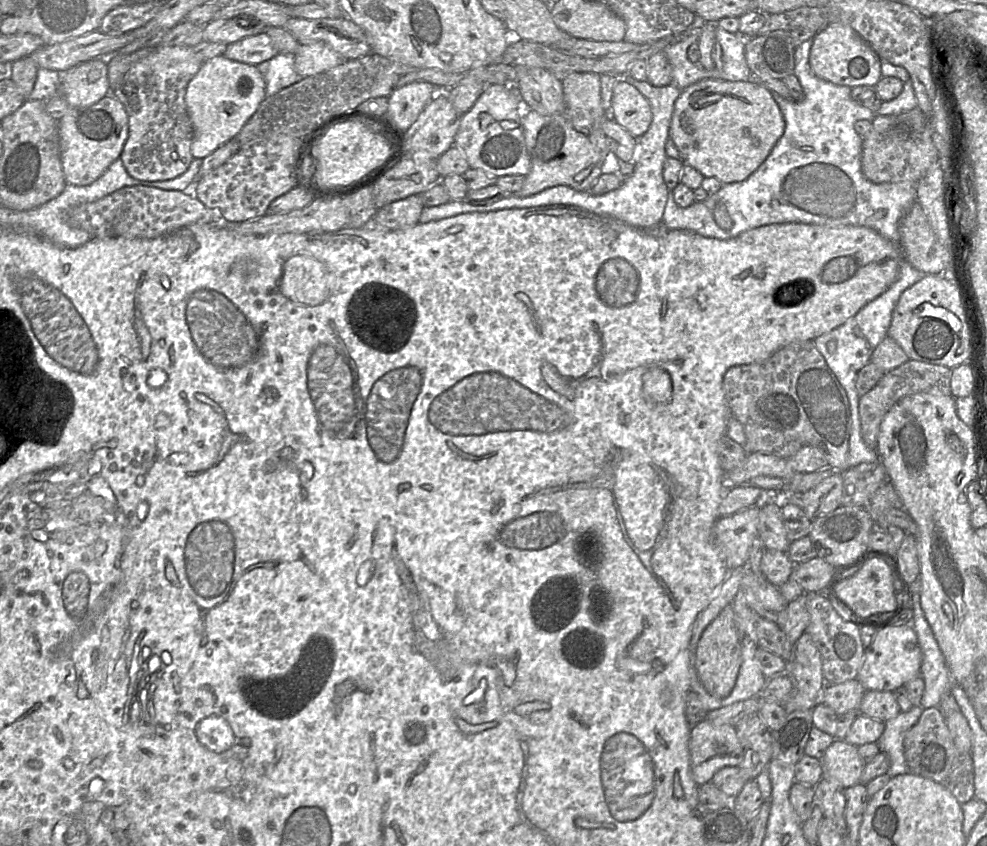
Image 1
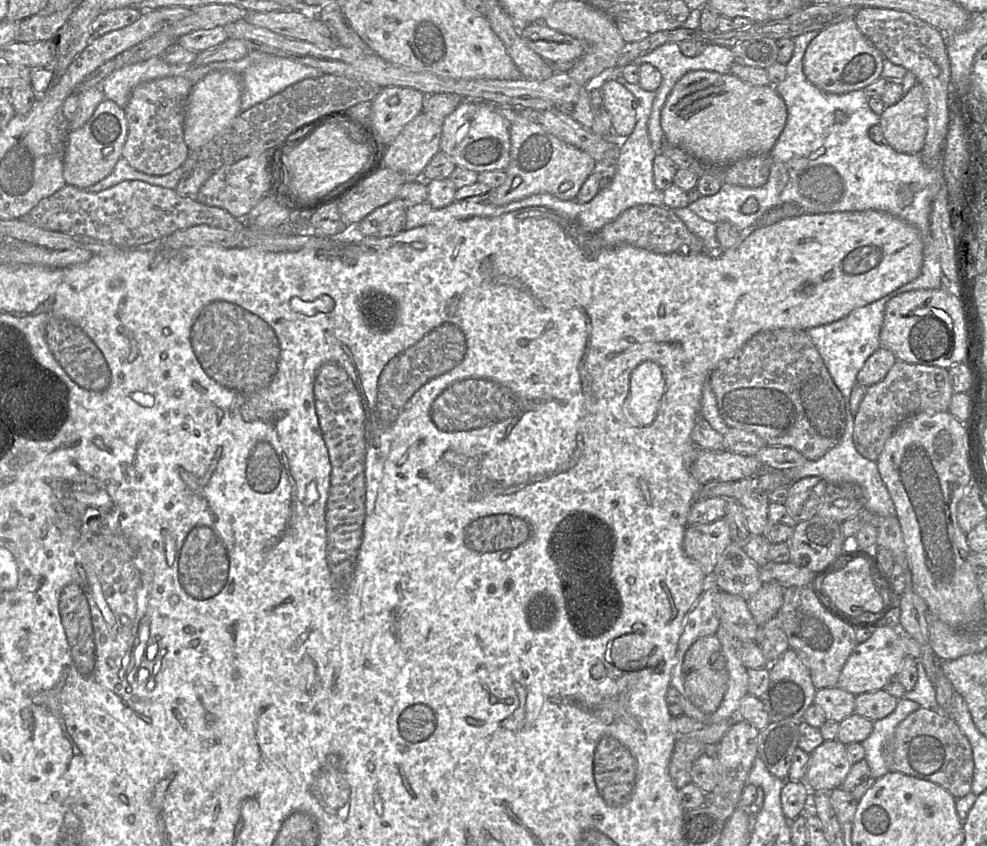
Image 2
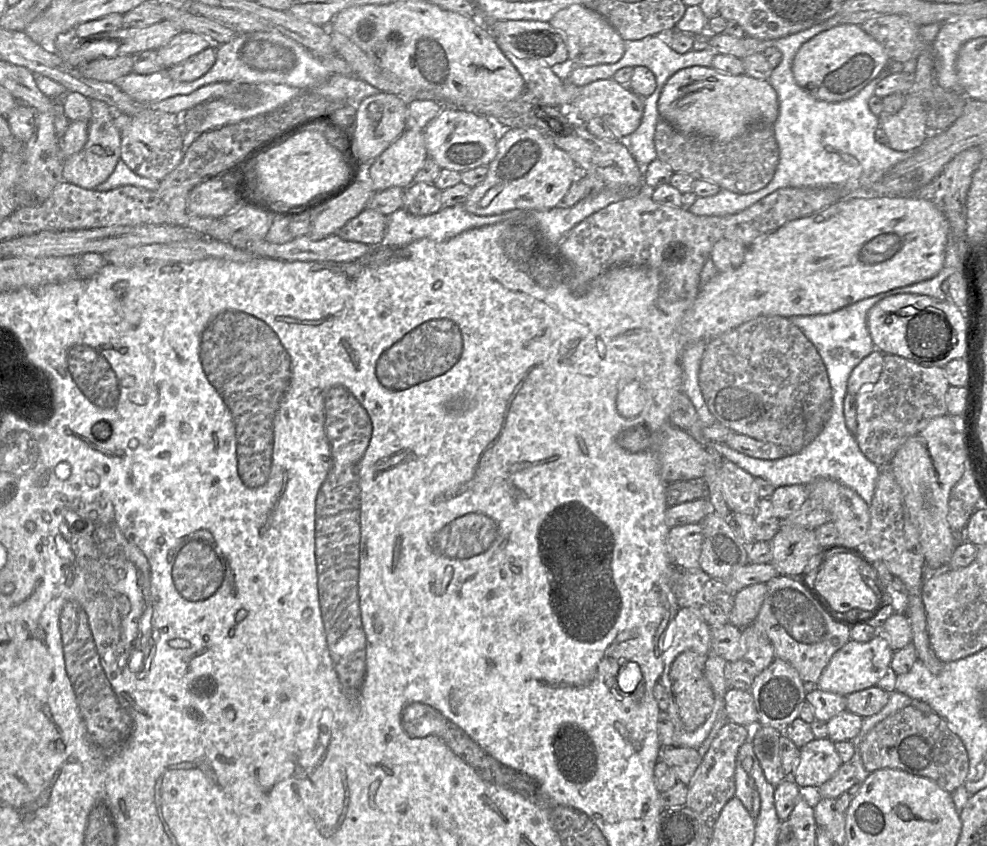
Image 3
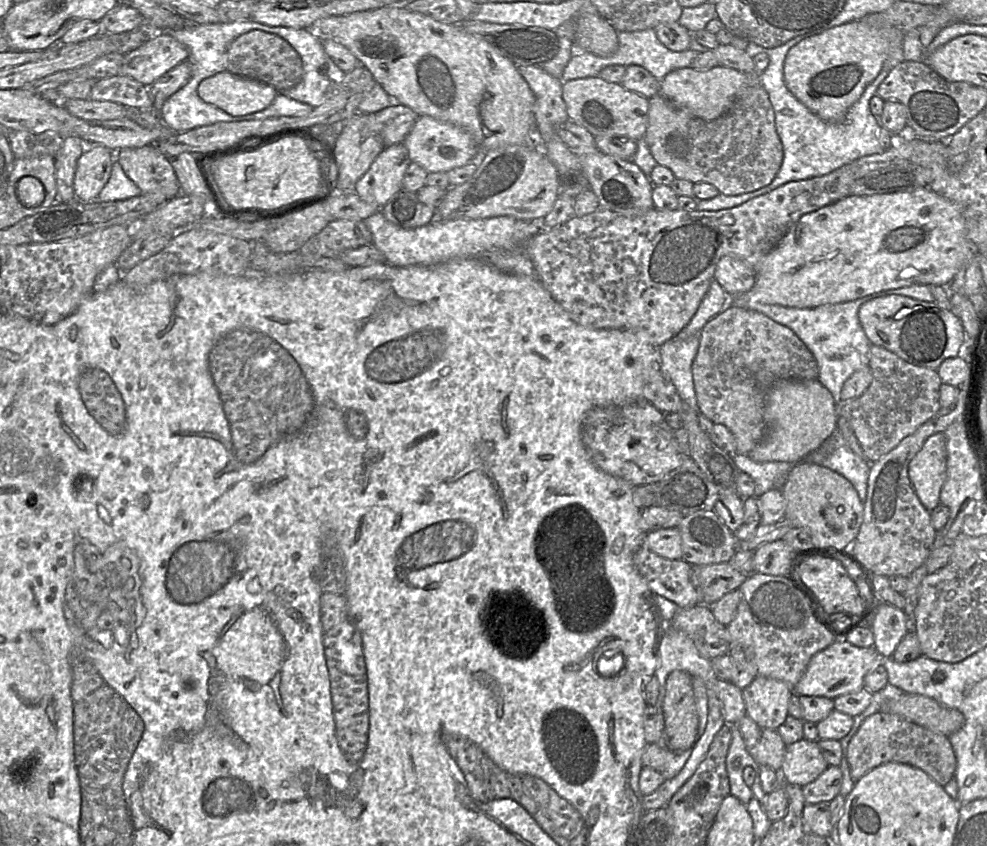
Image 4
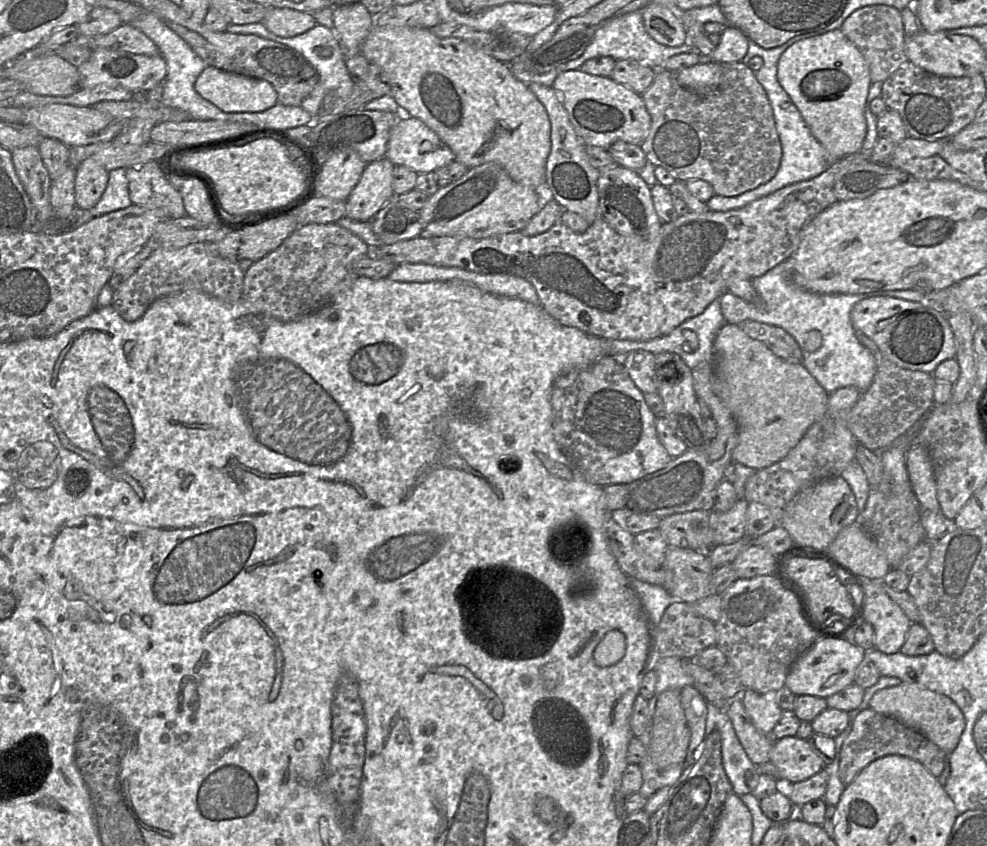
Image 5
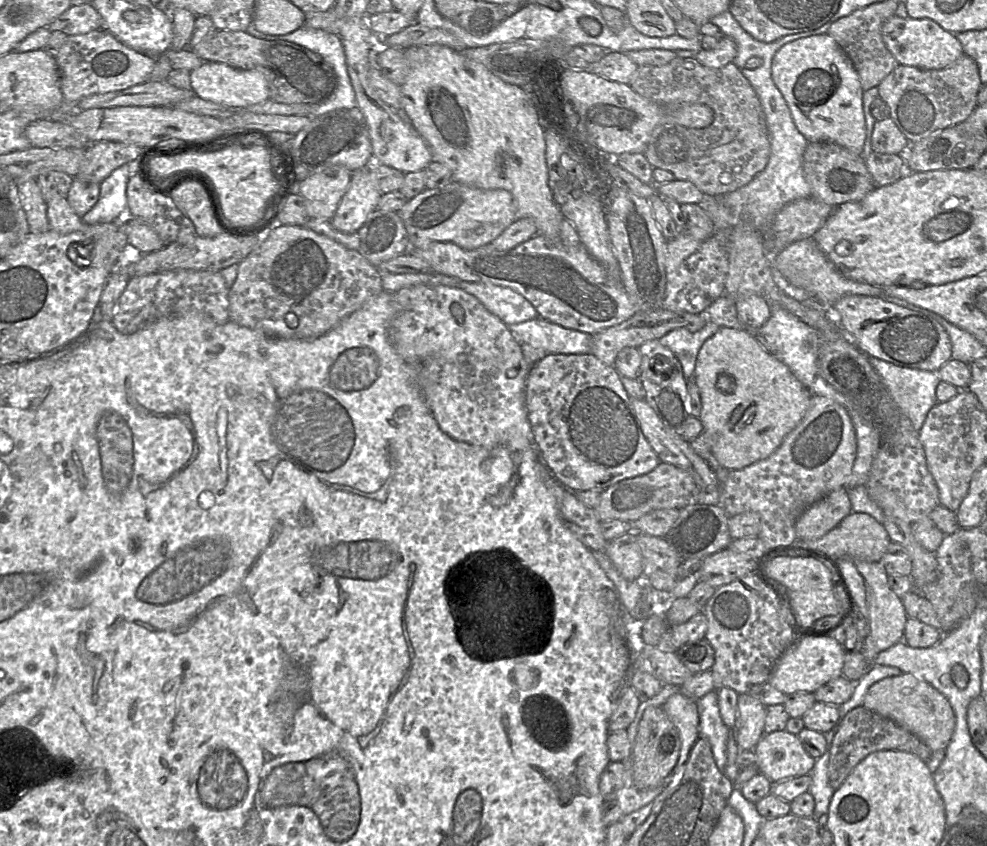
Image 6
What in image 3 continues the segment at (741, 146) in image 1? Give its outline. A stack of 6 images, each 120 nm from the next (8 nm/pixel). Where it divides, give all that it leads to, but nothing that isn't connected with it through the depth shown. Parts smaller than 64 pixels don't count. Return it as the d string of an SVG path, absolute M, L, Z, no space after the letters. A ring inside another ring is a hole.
M692 66L677 71L667 80L658 100L658 111L661 119L683 133L727 143L753 125L773 125L779 114L779 102L768 80Z

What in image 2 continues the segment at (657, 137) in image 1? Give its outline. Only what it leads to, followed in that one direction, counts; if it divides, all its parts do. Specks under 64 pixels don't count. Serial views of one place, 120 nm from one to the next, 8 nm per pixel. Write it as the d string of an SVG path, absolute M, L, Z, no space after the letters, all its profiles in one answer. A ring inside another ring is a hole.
M618 77L617 81L628 89L639 100L637 123L633 132L619 143L618 161L616 172L608 185L602 187L597 195L589 202L580 203L576 200L561 200L549 193L540 193L528 196L521 200L511 202L504 206L493 205L492 209L507 208L508 212L529 207L545 207L572 220L577 221L584 231L595 233L606 224L615 220L623 211L633 206L650 204L663 206L663 193L660 191L653 178L653 161L657 155L651 145L648 134L648 120L651 114L653 100L656 92L646 91L638 84L627 82Z

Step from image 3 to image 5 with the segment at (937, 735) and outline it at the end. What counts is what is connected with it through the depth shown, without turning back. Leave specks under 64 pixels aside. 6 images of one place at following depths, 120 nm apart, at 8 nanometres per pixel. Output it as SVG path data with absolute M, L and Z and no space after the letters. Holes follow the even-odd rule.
M867 708L853 722L851 733L843 742L840 754L839 777L846 786L871 762L886 755L901 755L921 763L933 776L939 777L944 770L948 755L925 735L894 717Z

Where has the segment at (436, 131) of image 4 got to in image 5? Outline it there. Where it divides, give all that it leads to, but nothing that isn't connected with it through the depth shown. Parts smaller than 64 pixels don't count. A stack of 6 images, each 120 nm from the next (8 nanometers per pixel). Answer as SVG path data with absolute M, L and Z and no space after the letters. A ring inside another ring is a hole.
M415 117L399 119L390 131L385 157L396 166L406 166L418 174L434 172L455 161L452 150L424 122Z

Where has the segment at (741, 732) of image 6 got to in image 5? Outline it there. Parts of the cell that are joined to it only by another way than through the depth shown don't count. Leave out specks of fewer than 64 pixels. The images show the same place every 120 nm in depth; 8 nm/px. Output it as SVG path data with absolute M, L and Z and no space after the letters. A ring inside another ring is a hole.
M745 689L741 700L754 725L763 733L772 733L781 718L782 709L775 699L776 691L759 693Z

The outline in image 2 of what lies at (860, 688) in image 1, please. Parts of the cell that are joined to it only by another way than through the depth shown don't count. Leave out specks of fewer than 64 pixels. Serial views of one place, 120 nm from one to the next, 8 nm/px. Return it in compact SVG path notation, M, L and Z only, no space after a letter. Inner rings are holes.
M838 686L820 688L814 702L825 712L827 720L841 722L855 712L856 695Z

